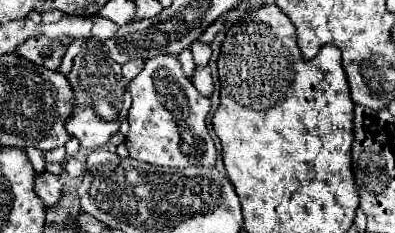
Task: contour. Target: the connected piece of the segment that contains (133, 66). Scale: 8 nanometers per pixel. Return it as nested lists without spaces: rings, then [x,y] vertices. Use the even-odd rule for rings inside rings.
[[[134,59],[134,61],[128,61],[128,63],[122,65],[122,75],[130,81],[130,79],[134,79],[142,69],[144,69],[144,61],[142,61],[142,59]]]

